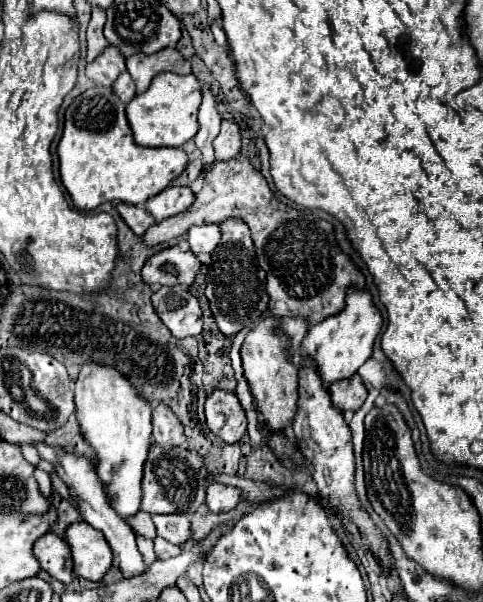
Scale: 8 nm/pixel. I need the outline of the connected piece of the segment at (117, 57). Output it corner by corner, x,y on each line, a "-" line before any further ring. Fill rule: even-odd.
106,47
104,53
86,65
86,77
102,87
112,87
122,71
126,71
126,59
116,47

